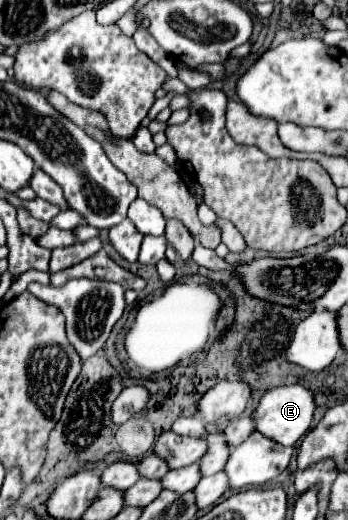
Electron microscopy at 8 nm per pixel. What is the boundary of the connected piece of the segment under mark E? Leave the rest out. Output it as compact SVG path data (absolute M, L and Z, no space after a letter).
M283 385L265 391L251 417L255 419L255 431L265 435L267 439L279 445L295 445L295 441L299 441L309 431L313 423L313 413L315 413L315 401L309 389L301 385Z

